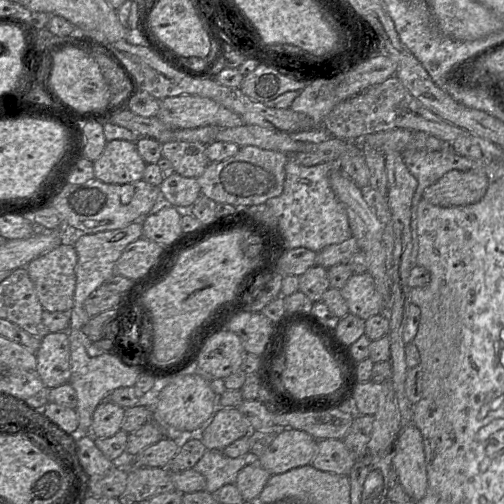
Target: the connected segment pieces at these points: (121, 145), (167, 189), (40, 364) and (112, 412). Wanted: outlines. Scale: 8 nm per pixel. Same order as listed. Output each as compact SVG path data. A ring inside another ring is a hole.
M121 139L107 142L103 153L93 164L95 178L109 184L126 184L139 181L143 179L147 165L140 156L136 143Z
M176 172L164 177L159 189L161 203L172 205L181 210L189 210L202 196L197 178L184 177Z
M66 331L48 332L35 353L37 371L49 389L67 383L70 378L70 346Z
M101 402L94 411L90 435L94 439L106 439L122 430L125 409L111 402Z

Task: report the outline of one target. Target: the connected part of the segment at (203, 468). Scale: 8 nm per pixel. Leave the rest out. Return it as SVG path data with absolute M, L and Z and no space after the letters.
M206 450L193 469L206 479L205 491L214 493L226 484L235 484L239 472L253 459L248 455L230 458L218 450Z

